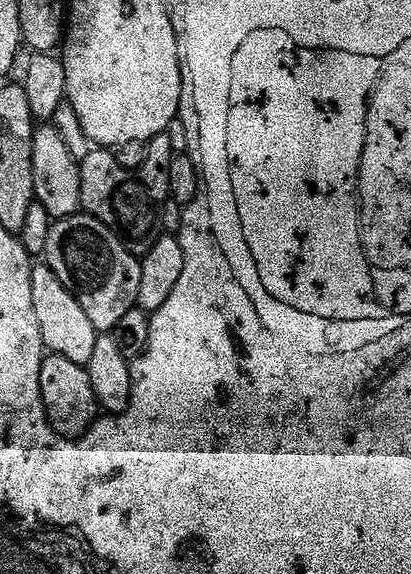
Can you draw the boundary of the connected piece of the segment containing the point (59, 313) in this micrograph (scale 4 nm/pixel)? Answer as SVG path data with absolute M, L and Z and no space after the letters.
M40 264L32 267L32 295L34 296L34 312L40 321L44 345L51 353L61 354L71 362L88 364L94 355L94 346L98 331L90 318L83 311L79 297L75 298L66 287L60 283L60 278L48 266Z

